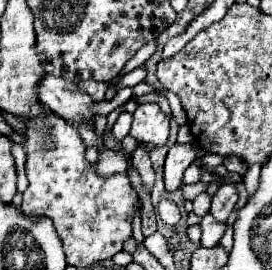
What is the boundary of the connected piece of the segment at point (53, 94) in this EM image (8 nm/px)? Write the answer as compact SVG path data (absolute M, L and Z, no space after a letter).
M45 74L37 84L37 94L39 94L39 100L47 104L61 118L67 118L79 124L83 118L93 116L89 110L93 100L87 94L79 92L73 82L67 82L59 76Z

